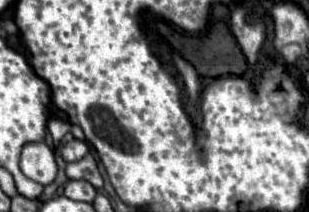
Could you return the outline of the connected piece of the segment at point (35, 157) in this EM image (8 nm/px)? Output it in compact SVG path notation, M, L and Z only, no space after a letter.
M31 142L23 146L21 170L39 184L49 184L57 176L57 162L53 150L45 142Z

